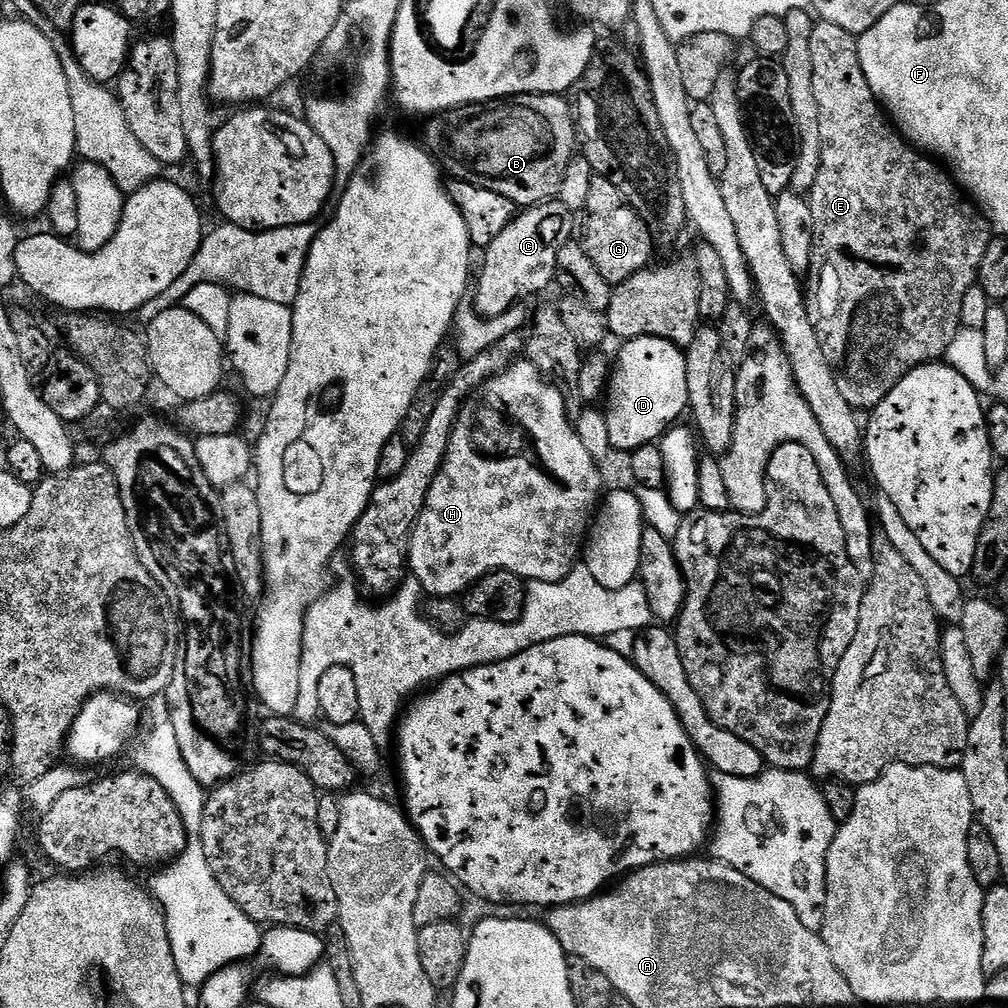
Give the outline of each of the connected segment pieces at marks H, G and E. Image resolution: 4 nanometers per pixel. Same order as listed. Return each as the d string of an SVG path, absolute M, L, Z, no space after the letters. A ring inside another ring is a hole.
M517 359L460 406L450 446L408 538L407 567L416 575L415 583L429 597L456 598L487 572L513 572L525 582L566 578L581 559L582 545L605 491L600 468L578 438L562 393L531 360Z
M593 175L590 198L582 219L584 219L584 236L582 235L584 249L586 254L590 254L594 266L598 266L598 271L602 274L602 278L606 278L608 284L615 286L626 282L626 278L638 274L653 263L654 237L651 230L644 219L628 205L621 192L604 176Z
M825 20L817 22L814 34L810 34L810 54L814 65L814 95L818 102L818 122L822 134L822 166L818 170L818 178L810 193L816 237L812 251L812 265L806 273L806 299L810 322L818 334L818 342L822 342L822 354L826 354L830 370L834 370L834 378L838 378L838 391L845 396L846 402L850 402L852 408L871 410L879 406L886 398L886 394L890 394L890 390L894 390L894 386L898 386L898 382L902 382L906 374L946 356L947 348L962 327L960 322L962 298L966 298L966 290L970 290L977 283L982 258L994 238L994 233L987 216L965 195L955 179L935 159L929 158L909 144L894 127L880 101L870 90L866 74L862 74L859 45L859 39L852 36L850 30L841 30L839 26L834 26Z

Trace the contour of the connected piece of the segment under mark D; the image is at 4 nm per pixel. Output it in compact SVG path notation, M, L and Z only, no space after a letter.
M639 336L633 340L623 341L619 345L620 357L614 360L610 379L606 389L606 430L610 430L610 442L618 453L630 454L638 446L657 443L669 429L675 425L680 415L685 415L688 408L688 391L686 390L686 352L666 338Z

